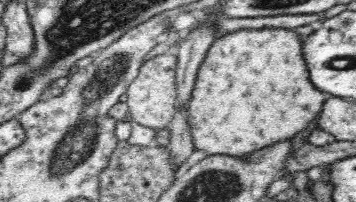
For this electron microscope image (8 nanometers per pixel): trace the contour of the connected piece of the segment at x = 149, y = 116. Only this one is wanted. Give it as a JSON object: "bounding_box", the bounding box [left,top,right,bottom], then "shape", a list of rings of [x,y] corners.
{"bounding_box":[127,51,178,132],"shape":[[[174,51],[158,54],[144,61],[136,79],[127,89],[127,104],[133,121],[150,127],[156,132],[158,129],[169,126],[172,115],[176,113],[176,103],[178,103],[174,85],[176,69],[177,56]]]}

